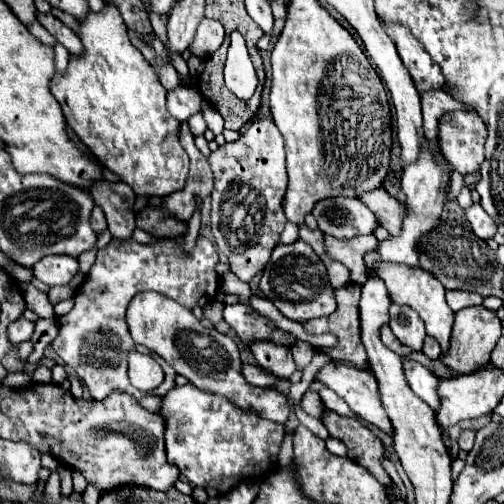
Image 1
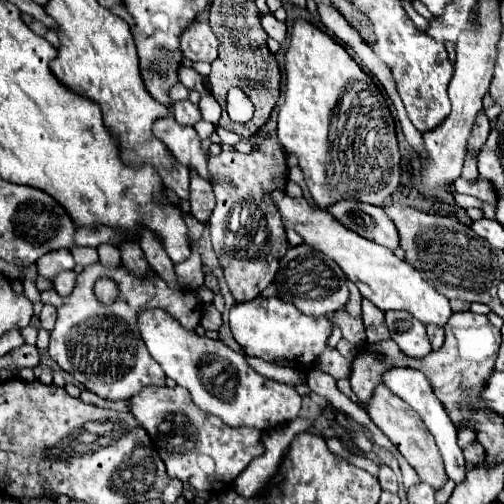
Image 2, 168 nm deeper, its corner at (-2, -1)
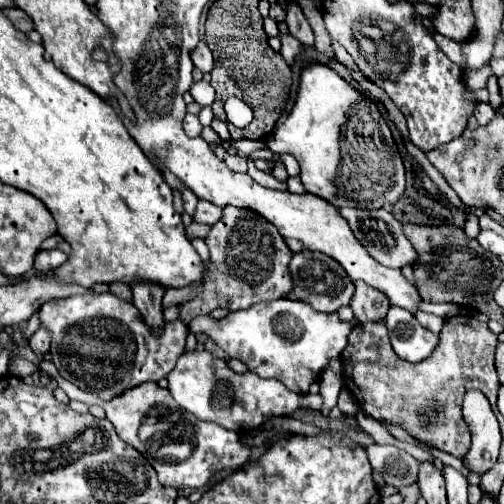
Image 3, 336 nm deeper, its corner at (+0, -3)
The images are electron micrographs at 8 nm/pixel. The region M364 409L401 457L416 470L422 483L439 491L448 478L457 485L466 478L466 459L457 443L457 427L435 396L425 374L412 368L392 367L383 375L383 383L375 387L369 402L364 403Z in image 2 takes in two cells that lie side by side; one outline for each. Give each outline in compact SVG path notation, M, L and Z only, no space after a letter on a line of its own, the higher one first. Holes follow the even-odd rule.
M392 367L383 375L383 384L418 412L419 417L426 423L427 430L435 438L436 445L441 452L446 475L455 484L462 483L463 479L466 478L467 470L463 450L459 448L456 439L457 427L451 422L449 414L444 410L438 397L435 396L425 374L412 368Z
M383 383L375 387L369 402L364 403L364 409L373 424L396 447L401 457L408 461L413 470L416 470L420 481L433 487L434 491L442 489L444 484L446 484L446 480L448 480L448 476L445 472L441 452L438 449L438 445L436 445L435 438L427 430L426 423L419 417L418 412L410 404L402 401L402 398L399 398Z

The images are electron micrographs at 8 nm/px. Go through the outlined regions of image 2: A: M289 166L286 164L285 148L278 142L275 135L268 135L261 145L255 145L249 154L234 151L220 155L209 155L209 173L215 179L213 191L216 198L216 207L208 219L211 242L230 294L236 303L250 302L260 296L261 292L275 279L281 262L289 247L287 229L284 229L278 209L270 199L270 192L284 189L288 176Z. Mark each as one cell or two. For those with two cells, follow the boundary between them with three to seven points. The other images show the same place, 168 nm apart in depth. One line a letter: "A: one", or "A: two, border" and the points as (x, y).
A: one

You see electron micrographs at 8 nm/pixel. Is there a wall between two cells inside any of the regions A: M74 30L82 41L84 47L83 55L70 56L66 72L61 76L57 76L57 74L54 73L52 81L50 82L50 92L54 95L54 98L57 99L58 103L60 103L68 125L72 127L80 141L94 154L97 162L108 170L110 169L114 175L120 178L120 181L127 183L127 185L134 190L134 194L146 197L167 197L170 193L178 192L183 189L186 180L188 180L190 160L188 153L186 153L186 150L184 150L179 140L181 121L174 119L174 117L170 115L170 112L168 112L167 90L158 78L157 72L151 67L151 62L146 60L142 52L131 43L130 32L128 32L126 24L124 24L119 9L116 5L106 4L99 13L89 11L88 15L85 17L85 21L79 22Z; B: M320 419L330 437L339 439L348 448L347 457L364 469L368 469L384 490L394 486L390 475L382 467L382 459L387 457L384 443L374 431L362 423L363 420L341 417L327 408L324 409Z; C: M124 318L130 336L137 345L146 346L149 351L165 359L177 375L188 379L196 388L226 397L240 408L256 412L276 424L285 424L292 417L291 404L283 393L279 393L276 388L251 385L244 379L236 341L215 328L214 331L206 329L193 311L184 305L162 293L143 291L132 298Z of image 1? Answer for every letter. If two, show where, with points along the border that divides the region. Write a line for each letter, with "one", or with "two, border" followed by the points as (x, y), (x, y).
A: one
B: one
C: one

